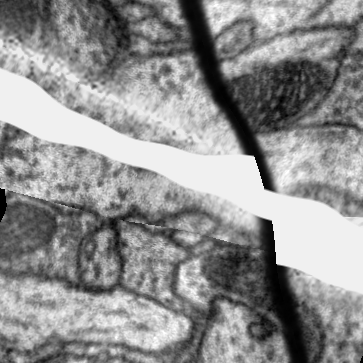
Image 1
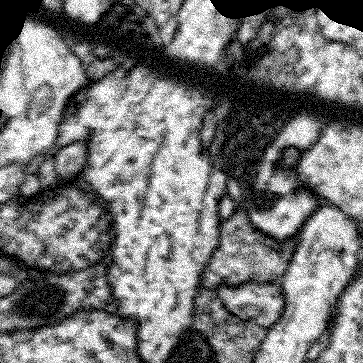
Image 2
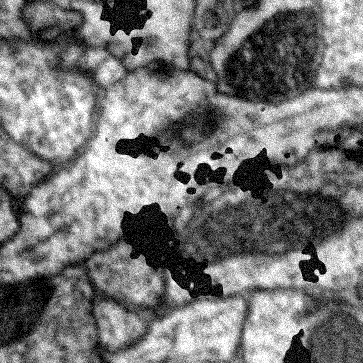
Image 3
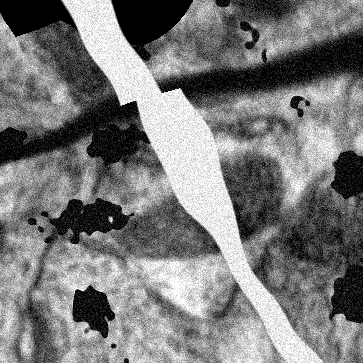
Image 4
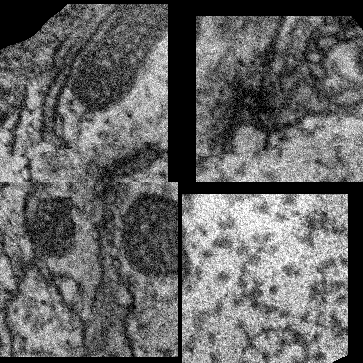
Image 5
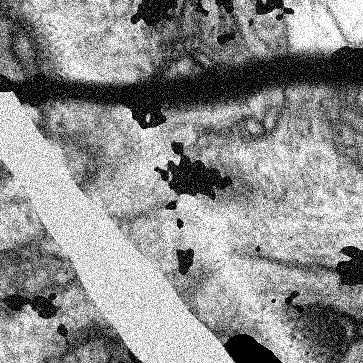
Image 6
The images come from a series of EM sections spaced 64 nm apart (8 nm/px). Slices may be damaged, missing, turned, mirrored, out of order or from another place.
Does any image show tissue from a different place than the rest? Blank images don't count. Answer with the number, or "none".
5

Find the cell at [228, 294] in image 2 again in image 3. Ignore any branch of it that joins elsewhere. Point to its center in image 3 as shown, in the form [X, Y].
[117, 327]

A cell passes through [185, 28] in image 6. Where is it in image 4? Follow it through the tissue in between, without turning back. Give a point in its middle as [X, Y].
[204, 344]

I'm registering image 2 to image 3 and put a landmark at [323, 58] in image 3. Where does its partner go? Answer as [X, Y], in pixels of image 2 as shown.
[155, 16]

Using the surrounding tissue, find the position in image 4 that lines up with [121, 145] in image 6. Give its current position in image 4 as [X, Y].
[70, 181]

